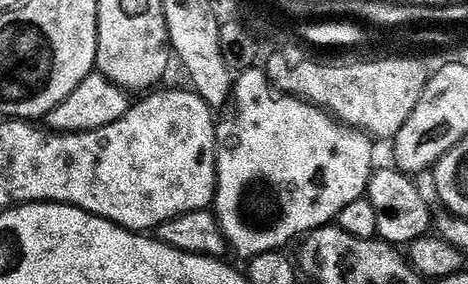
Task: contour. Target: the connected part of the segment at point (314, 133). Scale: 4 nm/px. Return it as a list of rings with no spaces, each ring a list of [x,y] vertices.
[[[246,68],[235,77],[234,97],[230,112],[231,114],[223,122],[221,119],[216,126],[218,132],[218,190],[214,194],[213,209],[217,213],[218,223],[222,226],[227,247],[231,251],[235,250],[242,260],[255,258],[264,252],[282,250],[293,238],[301,239],[311,230],[331,225],[337,219],[340,211],[348,208],[348,204],[352,204],[352,200],[360,200],[369,191],[370,176],[376,169],[376,163],[374,163],[375,143],[370,135],[363,134],[361,130],[355,130],[353,126],[342,125],[333,114],[321,110],[319,106],[311,106],[309,102],[303,102],[297,96],[280,96],[279,91],[270,85],[270,78],[266,75],[265,69]]]

